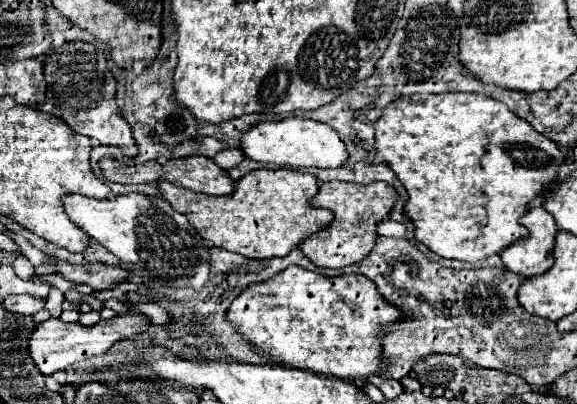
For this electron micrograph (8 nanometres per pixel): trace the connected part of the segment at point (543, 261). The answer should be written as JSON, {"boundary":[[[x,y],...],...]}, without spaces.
{"boundary":[[[542,205],[530,207],[526,215],[520,217],[520,225],[524,225],[530,233],[502,251],[502,263],[508,271],[522,277],[542,275],[554,265],[552,249],[558,227]]]}

